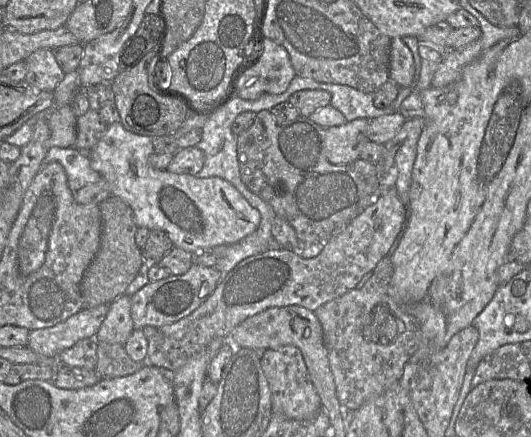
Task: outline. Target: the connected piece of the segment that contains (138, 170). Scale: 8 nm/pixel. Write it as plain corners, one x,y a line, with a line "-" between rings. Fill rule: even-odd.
114,122
108,125
104,135
88,154
92,169
108,182
111,196
119,197
132,208
138,227
163,230
175,247
192,254
206,248
237,243
257,230
261,221
260,212
229,181
216,176
200,178
155,169
148,161
153,152
153,138
132,133
121,122

